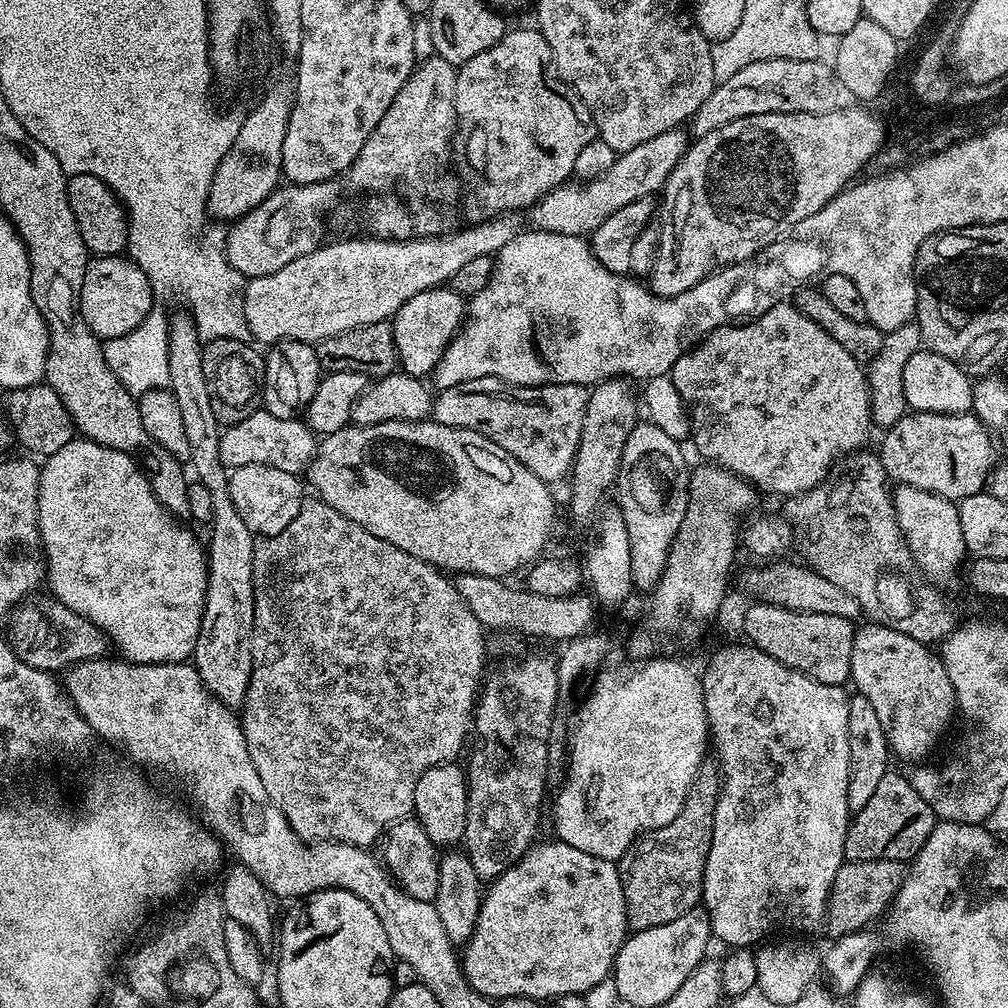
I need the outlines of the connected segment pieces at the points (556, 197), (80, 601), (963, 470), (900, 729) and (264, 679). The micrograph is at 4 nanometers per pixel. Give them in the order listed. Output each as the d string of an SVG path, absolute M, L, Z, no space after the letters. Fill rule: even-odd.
M679 127L667 128L662 134L642 142L642 146L619 153L614 166L600 176L576 184L565 182L541 196L538 201L539 227L552 232L591 234L606 222L606 218L610 218L610 214L614 214L614 210L620 210L638 197L659 193L690 145L689 137L684 137L680 131Z
M73 438L66 442L60 450L43 461L39 469L40 481L36 491L36 530L39 533L39 547L44 550L44 564L48 567L46 574L46 588L56 595L55 603L69 608L75 614L88 619L109 641L112 640L120 647L125 661L133 664L174 664L184 662L193 655L195 644L198 642L200 623L202 622L208 584L208 553L205 545L188 528L175 524L171 512L160 504L155 497L154 490L143 467L131 456L118 450L96 444L85 438Z
M912 410L895 421L880 444L878 464L894 479L900 480L896 482L901 485L919 486L926 492L936 492L956 502L985 487L989 473L994 468L993 433L971 411L947 411Z
M884 624L857 627L849 650L848 675L851 683L856 683L855 691L874 706L874 714L878 714L878 722L884 727L888 748L897 748L904 756L924 758L939 742L948 719L954 716L948 675L939 655L927 643L896 628L887 628Z
M315 503L306 505L296 517L293 515L285 528L277 527L273 536L260 536L253 542L252 645L248 648L252 662L244 688L244 741L258 770L258 778L262 778L265 797L284 811L283 819L300 839L372 846L375 840L377 843L381 839L388 825L405 819L412 812L414 786L418 786L418 778L422 778L425 770L457 759L474 708L477 693L474 674L484 652L483 633L480 621L458 594L455 583L447 580L441 569L378 539L370 530L358 526L358 522L334 510L334 506Z

